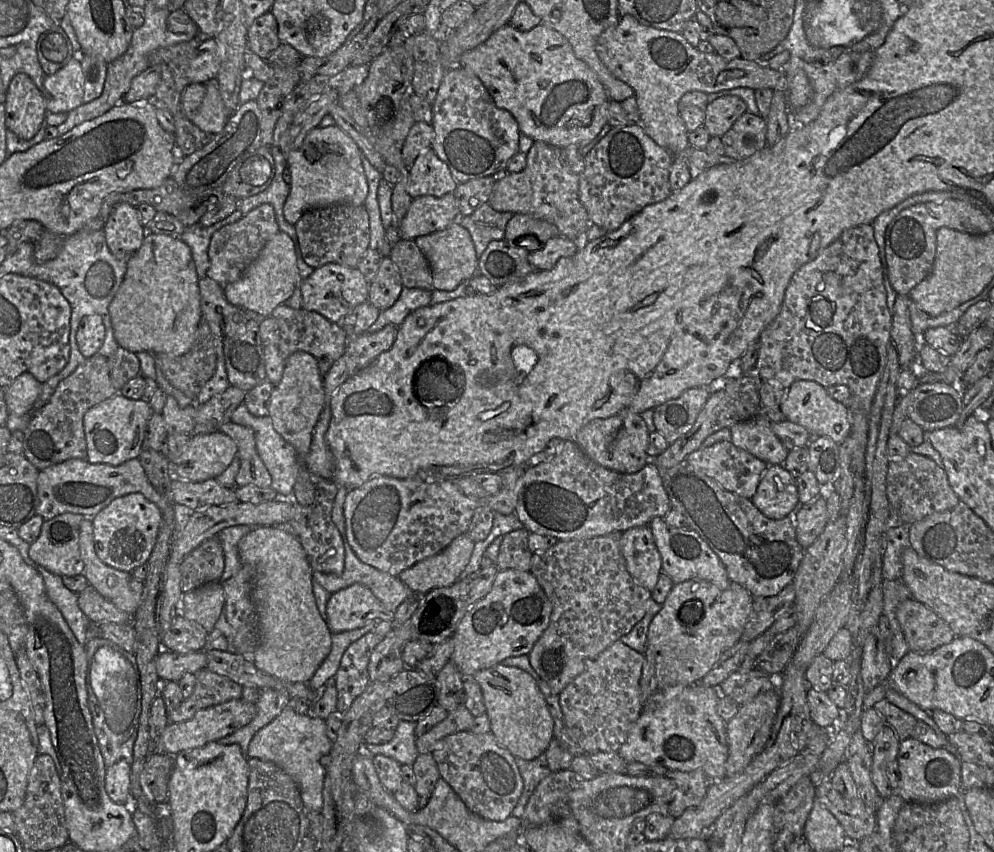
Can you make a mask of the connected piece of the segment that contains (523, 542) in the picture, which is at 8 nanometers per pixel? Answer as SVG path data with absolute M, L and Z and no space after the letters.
M520 528L505 534L494 565L498 570L529 571L533 553L528 547L529 532Z

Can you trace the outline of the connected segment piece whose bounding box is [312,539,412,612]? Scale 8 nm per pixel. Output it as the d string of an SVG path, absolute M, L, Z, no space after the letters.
M346 539L344 540L345 561L344 570L341 574L330 574L319 571L312 571L312 578L319 583L330 594L347 588L352 584L361 584L374 594L387 611L394 612L398 606L412 593L397 576L382 572L362 562L353 552Z

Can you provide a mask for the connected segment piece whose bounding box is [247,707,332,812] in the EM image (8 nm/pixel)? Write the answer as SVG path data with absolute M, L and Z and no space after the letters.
M288 707L253 736L248 746L247 757L272 762L283 769L298 785L304 806L311 811L320 812L326 776L321 759L330 753L331 746L325 720L297 714Z

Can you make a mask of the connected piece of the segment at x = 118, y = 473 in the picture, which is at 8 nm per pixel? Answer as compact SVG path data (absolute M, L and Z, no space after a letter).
M72 458L39 470L36 514L44 520L64 513L80 514L92 519L112 500L130 493L143 494L157 505L161 513L170 503L173 503L152 486L138 458L130 459L118 466Z

